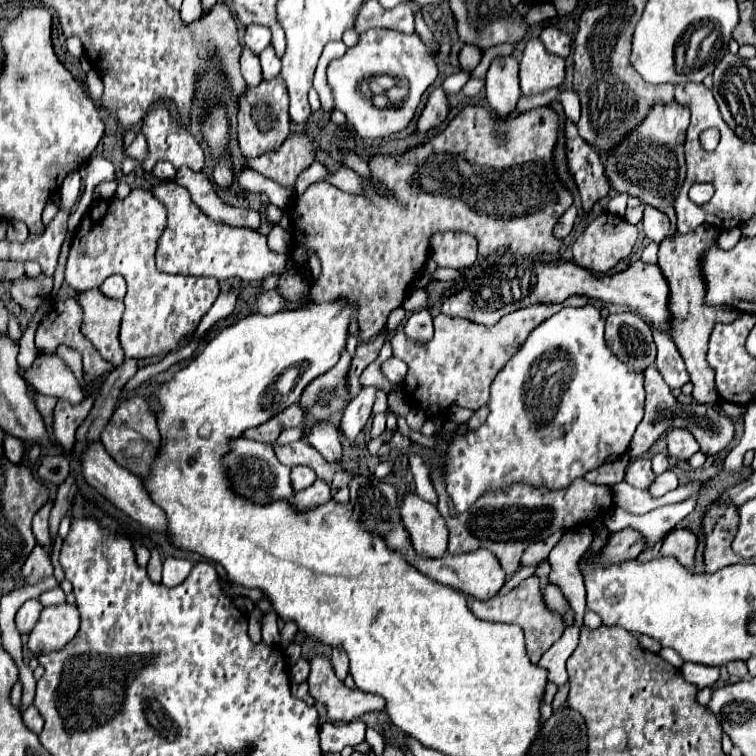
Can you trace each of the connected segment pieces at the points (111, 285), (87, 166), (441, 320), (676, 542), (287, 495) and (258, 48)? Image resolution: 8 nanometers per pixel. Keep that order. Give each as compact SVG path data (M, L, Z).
M110 275L110 277L100 285L100 291L102 291L106 297L112 297L112 299L124 299L124 295L126 295L126 281L124 281L120 275Z
M92 157L92 159L88 159L88 163L84 163L84 167L80 167L80 175L84 181L84 193L82 193L82 197L76 205L77 208L71 213L67 222L70 237L74 236L82 215L91 205L94 189L104 181L114 181L116 169L114 169L112 161L108 161L106 157Z
M570 297L562 303L542 303L542 305L530 305L522 307L518 311L512 311L510 315L504 315L496 325L484 327L476 325L468 319L460 317L448 317L448 315L436 315L434 317L434 337L426 343L412 341L403 331L398 331L390 343L394 357L402 359L408 366L408 372L404 380L403 389L406 391L406 401L424 411L426 419L438 419L446 415L446 409L452 405L468 407L468 409L480 409L490 399L490 385L492 379L500 373L500 367L512 359L512 355L522 347L522 343L528 339L528 335L548 317L558 313L562 307L582 307L588 305L586 297Z
M674 529L666 537L666 541L664 541L662 549L660 549L660 555L676 557L684 567L692 569L696 549L698 549L698 537L690 529Z
M236 439L232 441L232 451L224 457L224 465L228 469L228 477L232 479L232 487L254 503L268 503L276 499L292 499L294 489L290 485L290 467L282 465L272 445L250 441L250 439Z
M248 25L244 43L248 49L252 49L256 55L260 55L270 45L270 31L264 25Z

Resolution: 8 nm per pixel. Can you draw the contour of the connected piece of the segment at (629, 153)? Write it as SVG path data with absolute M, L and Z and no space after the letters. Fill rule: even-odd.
M672 101L668 105L654 103L652 111L644 117L644 123L612 151L612 155L602 155L602 163L606 169L608 183L616 193L628 193L632 197L642 199L646 205L660 209L666 213L672 223L676 223L676 213L672 209L672 203L676 199L678 189L682 187L686 163L684 163L684 137L690 123L690 111L688 107L680 105L678 101Z

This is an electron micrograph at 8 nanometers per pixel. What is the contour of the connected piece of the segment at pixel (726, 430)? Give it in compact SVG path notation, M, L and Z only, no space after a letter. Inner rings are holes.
M648 367L646 369L644 387L646 387L646 413L644 413L644 419L638 425L638 429L636 429L634 437L632 437L632 443L628 447L628 455L630 457L636 459L636 457L642 457L644 453L648 453L650 447L658 441L658 437L666 429L674 429L674 427L688 429L696 437L696 441L700 445L700 451L706 457L718 455L734 439L734 423L732 423L732 419L722 409L718 409L714 405L700 405L700 403L690 403L690 405L676 403L676 397L670 393L670 387L664 383L664 379L656 371L656 367Z

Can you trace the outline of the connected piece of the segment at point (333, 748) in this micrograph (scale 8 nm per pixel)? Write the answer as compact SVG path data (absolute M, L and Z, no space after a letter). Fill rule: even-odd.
M356 719L350 723L324 723L320 727L320 747L324 753L340 753L346 745L364 741L366 725Z

